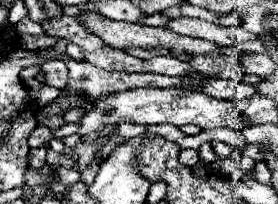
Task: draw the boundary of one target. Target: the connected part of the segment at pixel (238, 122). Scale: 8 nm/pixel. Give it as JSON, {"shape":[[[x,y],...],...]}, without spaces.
{"shape":[[[130,89],[130,91],[120,91],[116,95],[110,95],[106,99],[96,101],[94,109],[82,117],[80,123],[64,123],[58,131],[50,131],[46,127],[36,127],[34,133],[30,135],[30,147],[40,147],[52,137],[68,137],[68,135],[88,135],[92,131],[102,129],[104,125],[120,125],[120,123],[172,123],[176,127],[192,123],[200,129],[214,129],[214,127],[228,127],[234,131],[244,131],[248,129],[248,117],[244,113],[236,113],[236,103],[234,101],[224,101],[210,97],[202,91],[186,93],[182,89]]]}

